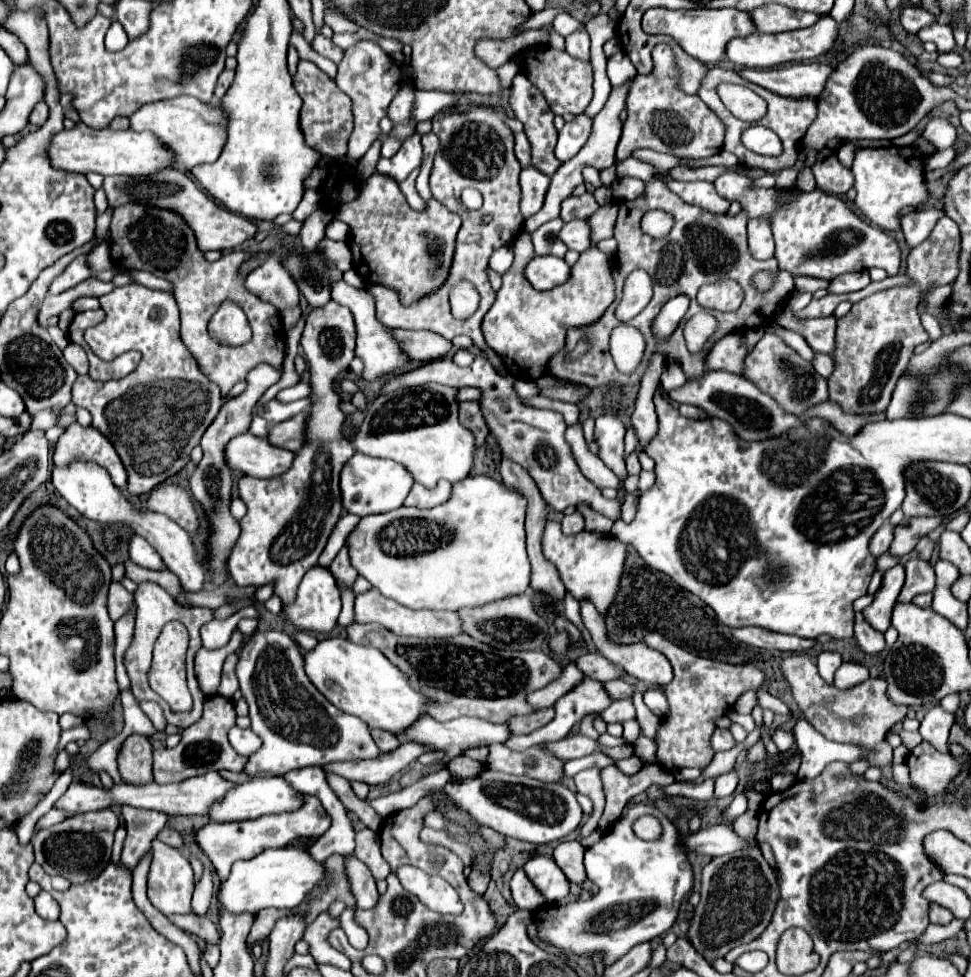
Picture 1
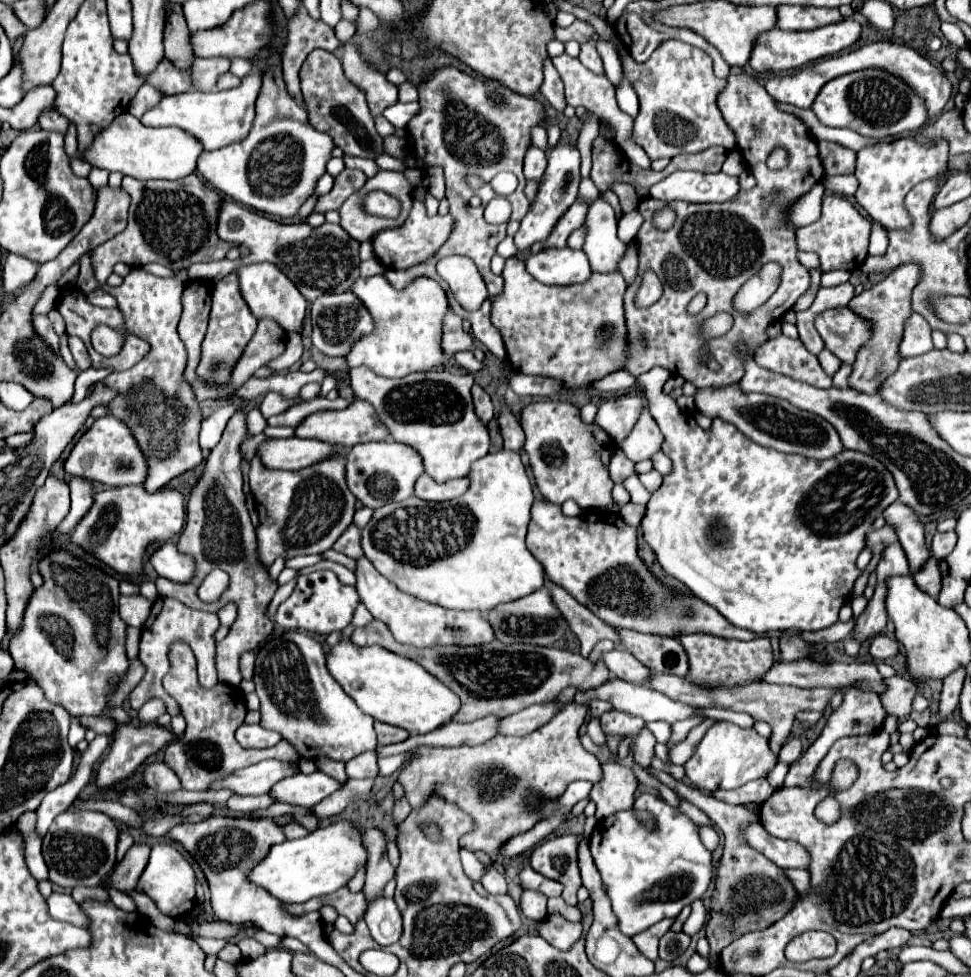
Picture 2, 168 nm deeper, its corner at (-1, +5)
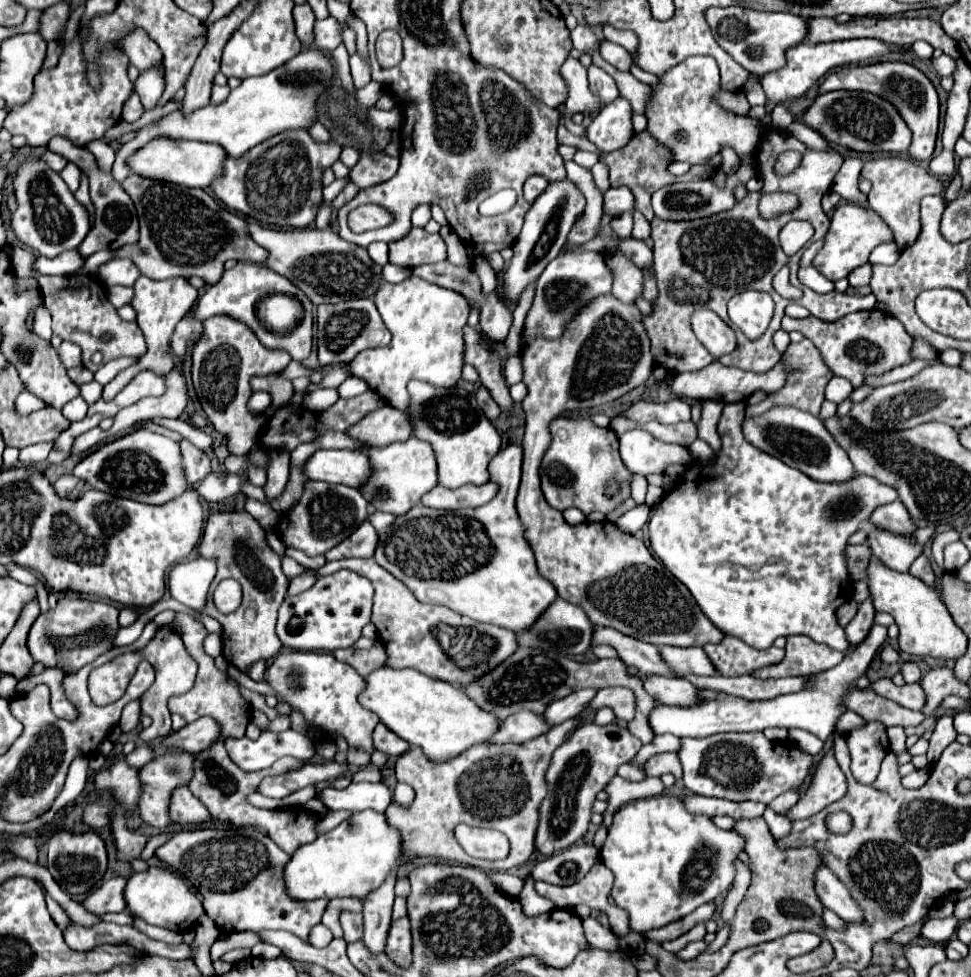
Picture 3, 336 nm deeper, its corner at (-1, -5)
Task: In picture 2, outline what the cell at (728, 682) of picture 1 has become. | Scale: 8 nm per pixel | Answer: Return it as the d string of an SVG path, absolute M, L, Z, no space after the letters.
M685 635L679 637L683 647L689 655L691 673L687 673L689 681L695 681L699 685L725 685L734 687L743 681L759 681L759 677L773 665L773 647L771 641L751 639L751 641L737 641L737 639L721 639L713 635Z

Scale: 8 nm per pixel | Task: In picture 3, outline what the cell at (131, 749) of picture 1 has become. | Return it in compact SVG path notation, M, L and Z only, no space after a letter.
M185 785L175 787L175 793L171 793L169 815L183 827L197 827L209 819L205 805L197 797L193 797Z

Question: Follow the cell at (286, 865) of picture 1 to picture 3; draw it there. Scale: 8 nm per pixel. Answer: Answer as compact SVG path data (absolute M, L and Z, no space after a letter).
M361 811L355 813L351 819L343 821L339 827L333 831L319 835L313 843L301 845L289 863L285 865L283 871L283 881L285 881L285 891L291 895L295 901L313 901L313 899L335 899L335 897L365 897L371 889L379 887L387 873L391 869L401 869L407 863L407 859L401 853L401 839L399 833L387 825L383 813L375 811Z

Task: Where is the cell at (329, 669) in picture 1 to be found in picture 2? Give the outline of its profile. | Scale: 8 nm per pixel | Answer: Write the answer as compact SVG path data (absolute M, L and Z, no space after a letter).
M348 625L343 631L341 643L331 647L327 655L327 667L329 673L341 683L345 693L355 699L363 713L389 725L403 723L399 727L411 731L411 735L425 735L429 731L435 731L457 715L461 701L445 683L427 673L415 661L399 657L379 645L351 645L349 639L353 631L354 626Z

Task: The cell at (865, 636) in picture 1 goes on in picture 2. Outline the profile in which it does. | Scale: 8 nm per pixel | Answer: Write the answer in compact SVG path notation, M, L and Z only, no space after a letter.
M885 633L877 635L873 641L871 641L871 655L879 661L887 661L887 659L893 659L895 655L899 653L899 643L891 637L887 637Z

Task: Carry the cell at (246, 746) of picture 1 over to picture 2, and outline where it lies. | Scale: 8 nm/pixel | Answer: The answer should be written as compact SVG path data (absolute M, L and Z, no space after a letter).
M243 723L237 731L235 731L235 739L243 749L265 749L265 747L273 747L277 745L283 737L277 731L269 731L261 725L247 725Z

